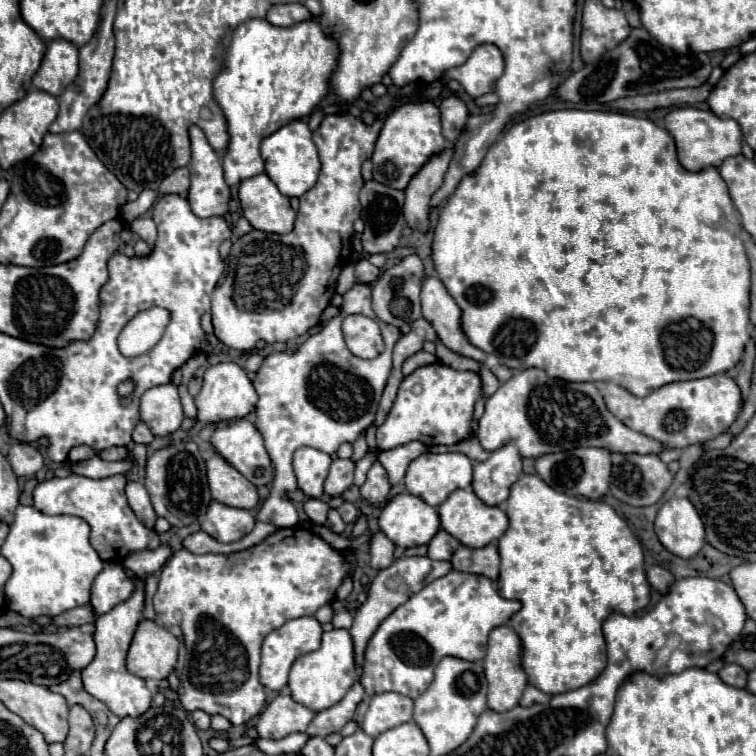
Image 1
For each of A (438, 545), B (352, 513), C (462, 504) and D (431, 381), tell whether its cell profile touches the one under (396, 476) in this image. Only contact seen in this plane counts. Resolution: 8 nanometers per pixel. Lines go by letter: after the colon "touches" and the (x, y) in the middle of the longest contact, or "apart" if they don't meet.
A: apart
B: apart
C: apart
D: touches (405, 444)

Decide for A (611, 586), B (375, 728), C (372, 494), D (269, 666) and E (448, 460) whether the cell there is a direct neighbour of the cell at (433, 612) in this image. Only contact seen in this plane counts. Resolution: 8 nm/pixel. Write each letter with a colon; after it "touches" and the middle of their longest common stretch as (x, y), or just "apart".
A: touches (509, 599)
B: touches (394, 692)
C: apart
D: apart
E: apart

